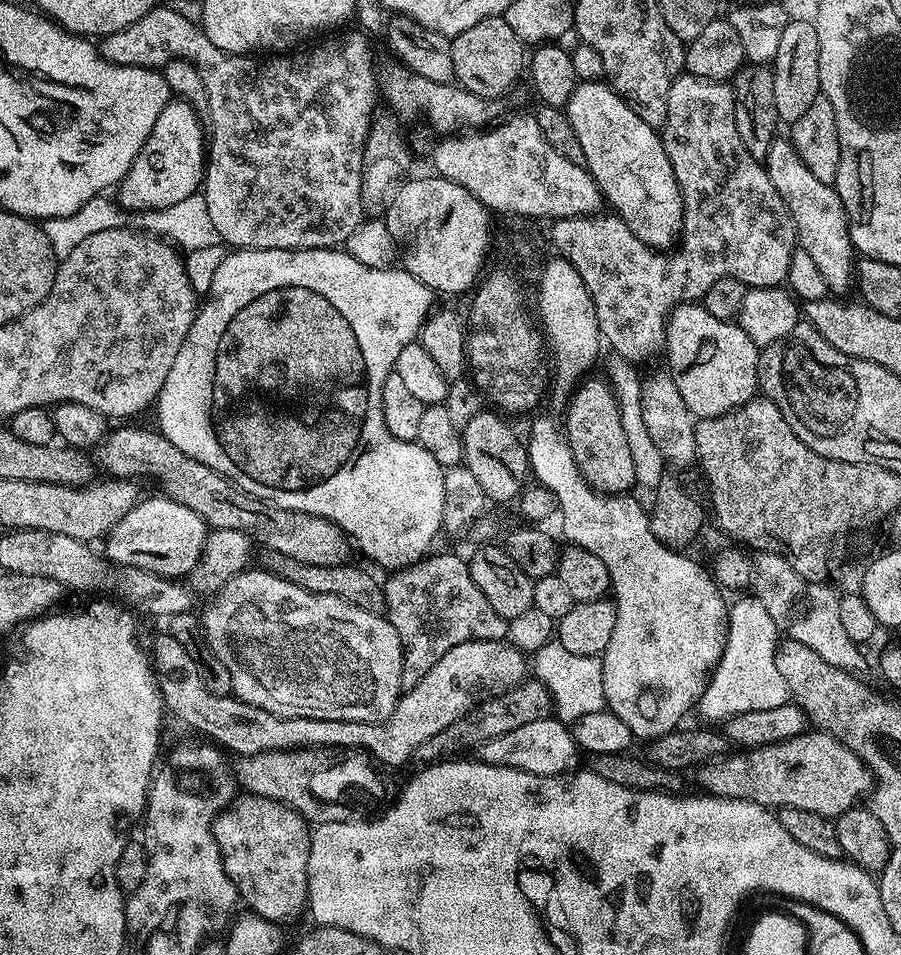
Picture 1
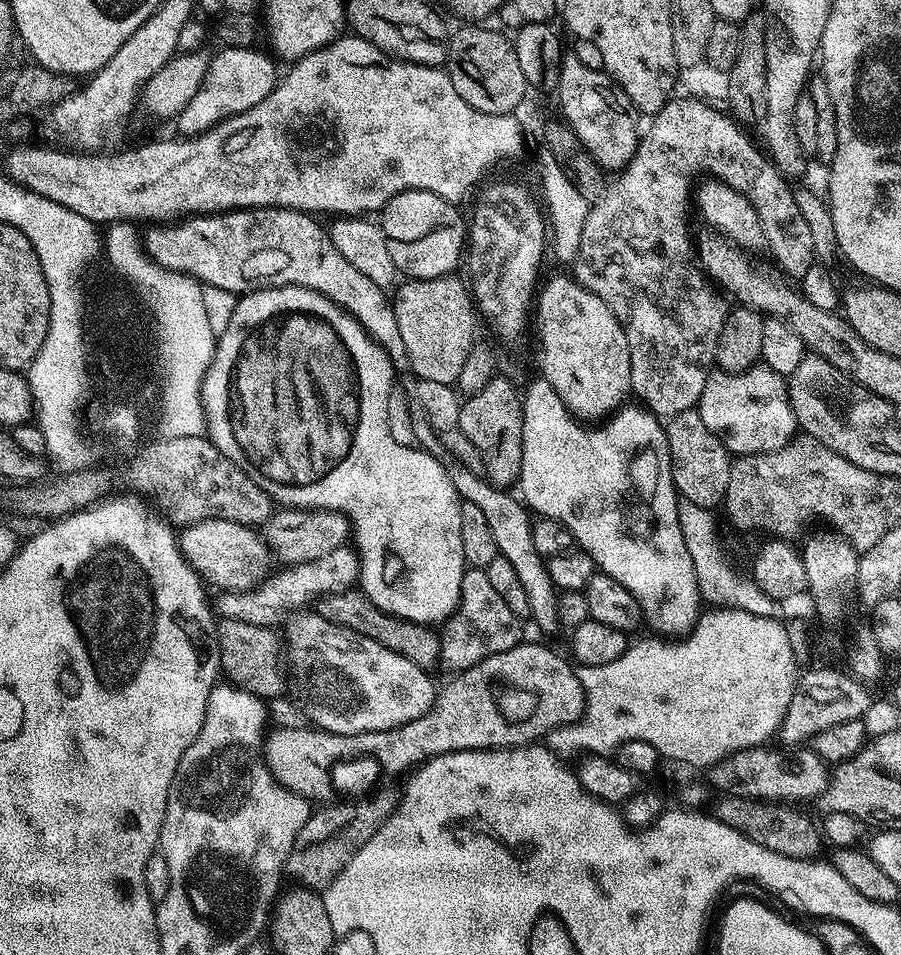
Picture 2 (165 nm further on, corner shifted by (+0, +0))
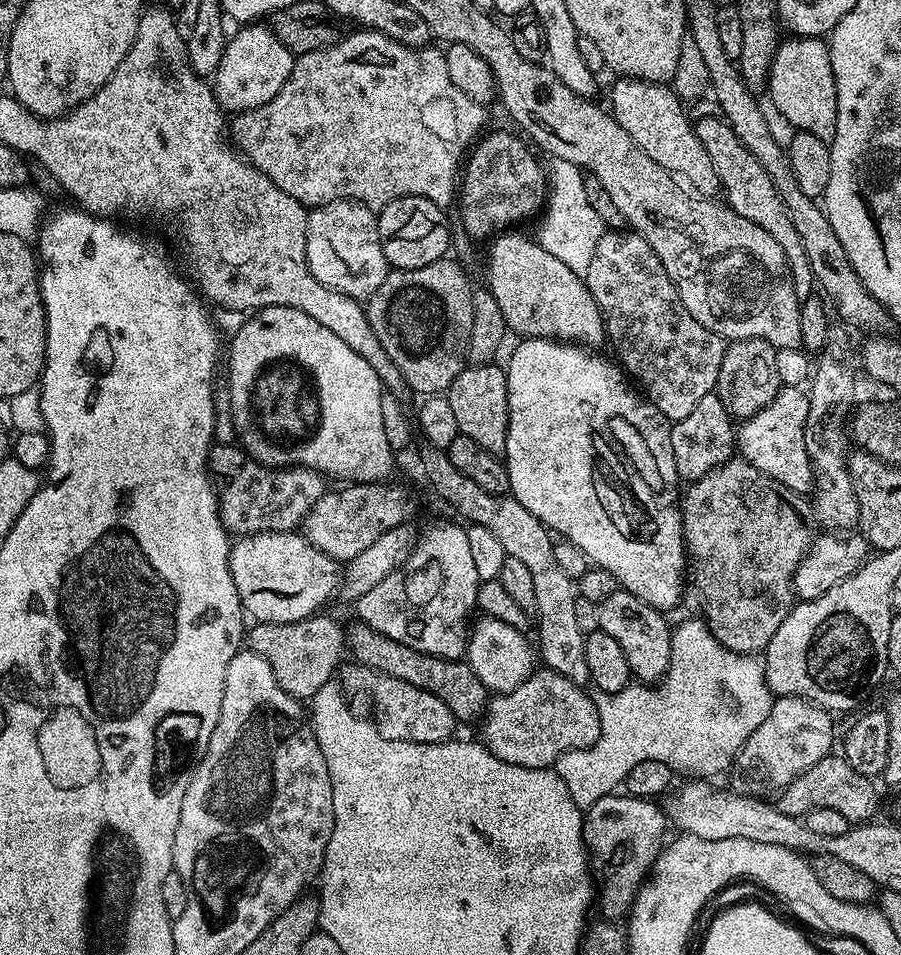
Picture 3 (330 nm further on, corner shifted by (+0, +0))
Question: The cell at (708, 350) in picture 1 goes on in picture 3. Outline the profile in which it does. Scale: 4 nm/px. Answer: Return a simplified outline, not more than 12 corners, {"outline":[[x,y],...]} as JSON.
{"outline":[[781,387],[739,425],[750,466],[801,494],[812,491],[808,397]]}

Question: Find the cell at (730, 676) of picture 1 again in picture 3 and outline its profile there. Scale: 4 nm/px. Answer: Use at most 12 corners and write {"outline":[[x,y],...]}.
{"outline":[[707,623],[659,683],[596,692],[598,742],[554,765],[582,810],[638,762],[727,773],[774,693]]}

